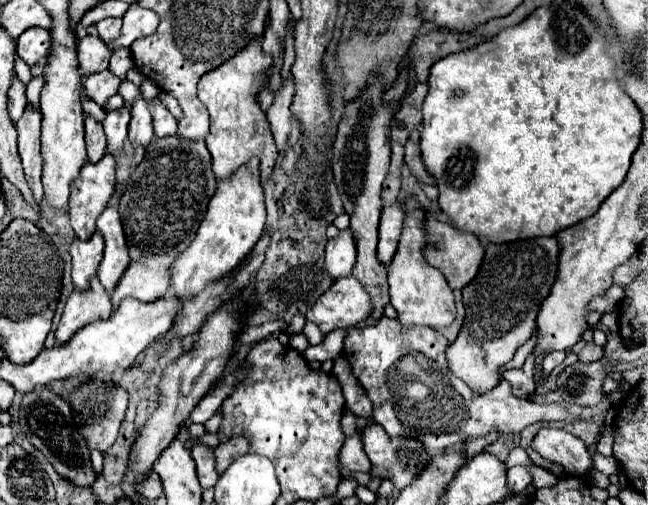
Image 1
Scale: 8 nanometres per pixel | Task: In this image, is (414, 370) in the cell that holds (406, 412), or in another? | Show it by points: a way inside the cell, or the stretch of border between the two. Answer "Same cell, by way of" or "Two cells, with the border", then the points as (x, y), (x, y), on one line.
Same cell, by way of (396, 387)

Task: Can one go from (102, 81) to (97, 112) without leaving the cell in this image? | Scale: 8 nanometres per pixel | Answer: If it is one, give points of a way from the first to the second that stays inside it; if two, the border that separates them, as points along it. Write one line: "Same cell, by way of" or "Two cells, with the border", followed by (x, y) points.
Two cells, with the border (84, 91), (93, 102), (106, 109)

